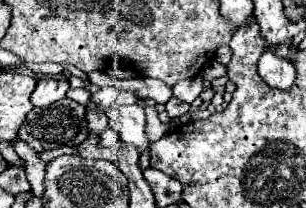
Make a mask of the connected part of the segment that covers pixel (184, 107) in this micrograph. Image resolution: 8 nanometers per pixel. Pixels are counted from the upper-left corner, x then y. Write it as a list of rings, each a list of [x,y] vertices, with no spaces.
[[[170,98],[168,100],[168,104],[166,104],[166,112],[170,114],[170,118],[178,118],[178,116],[182,116],[182,114],[186,114],[186,112],[190,112],[190,104],[186,104],[186,102],[182,102],[182,100],[178,100],[178,98]]]

